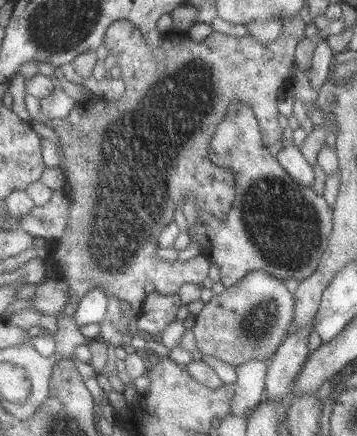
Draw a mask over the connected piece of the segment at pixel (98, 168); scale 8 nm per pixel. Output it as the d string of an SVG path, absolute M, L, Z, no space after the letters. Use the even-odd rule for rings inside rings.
M277 16L277 19L284 22L283 34L275 42L265 44L259 42L257 38L250 36L242 36L241 38L228 38L222 37L218 32L211 32L203 41L196 42L193 38L189 37L187 32L168 32L164 34L164 38L161 40L160 51L162 51L162 59L167 60L164 66L157 66L155 60L158 59L158 53L153 50L146 41L145 35L135 26L135 24L129 21L117 21L109 29L104 38L104 45L108 48L112 54L117 57L117 66L120 67L122 75L121 78L127 85L127 92L125 95L117 101L104 101L94 92L91 92L89 98L85 104L77 103L68 118L55 119L51 121L51 128L54 129L56 135L60 138L61 147L64 153L64 166L66 170L63 172L66 177L66 189L71 198L71 208L69 208L69 222L67 222L67 228L65 234L61 238L58 238L55 242L54 250L48 257L47 261L54 263L55 269L59 274L58 278L61 278L63 282L68 284L68 293L70 294L69 302L61 313L73 316L77 312L81 299L90 291L97 288L102 288L108 295L114 296L122 304L122 310L125 308L131 308L134 311L134 317L137 318L140 310L144 306L146 297L145 284L147 282L152 283L155 286L157 292L164 295L178 294L178 290L184 284L199 284L209 276L210 267L209 263L204 262L201 266L177 266L177 260L165 261L157 256L157 250L159 248L160 235L164 232L164 228L173 222L173 216L175 216L175 210L185 204L187 200L187 194L191 192L193 194L194 203L196 209L199 211L205 211L209 213L219 221L227 220L229 212L232 210L233 203L237 199L236 187L236 174L231 169L221 168L217 163L214 163L209 157L209 146L211 146L213 136L218 130L218 126L224 121L224 118L228 116L232 105L237 105L240 102L247 104L253 112L255 112L256 118L260 123L260 130L263 132L263 138L266 146L271 147L278 145L283 138L284 129L279 124L279 108L277 108L277 101L279 101L279 91L287 90L291 88L291 68L295 67L295 58L297 47L300 42L305 39L305 22L296 16ZM83 137L89 137L91 141L91 150L89 150L89 156L86 160L81 154L79 146L79 139Z

